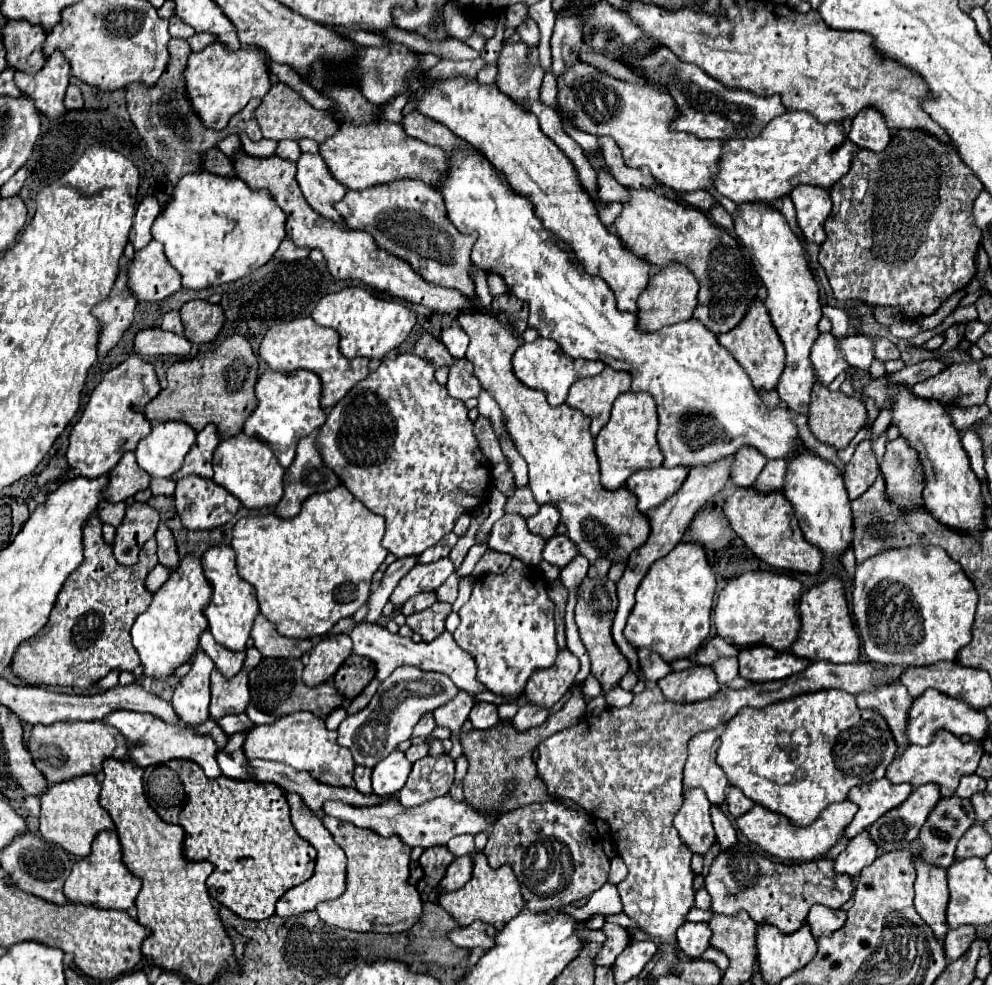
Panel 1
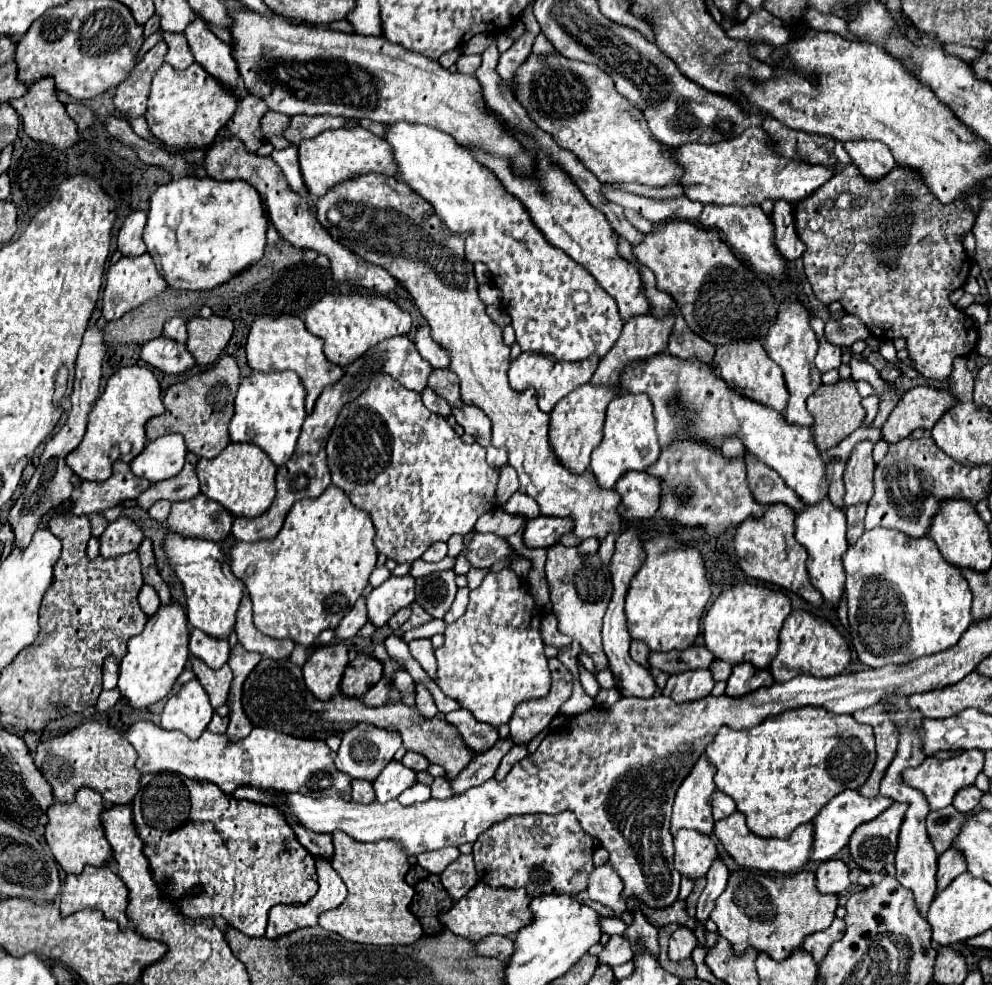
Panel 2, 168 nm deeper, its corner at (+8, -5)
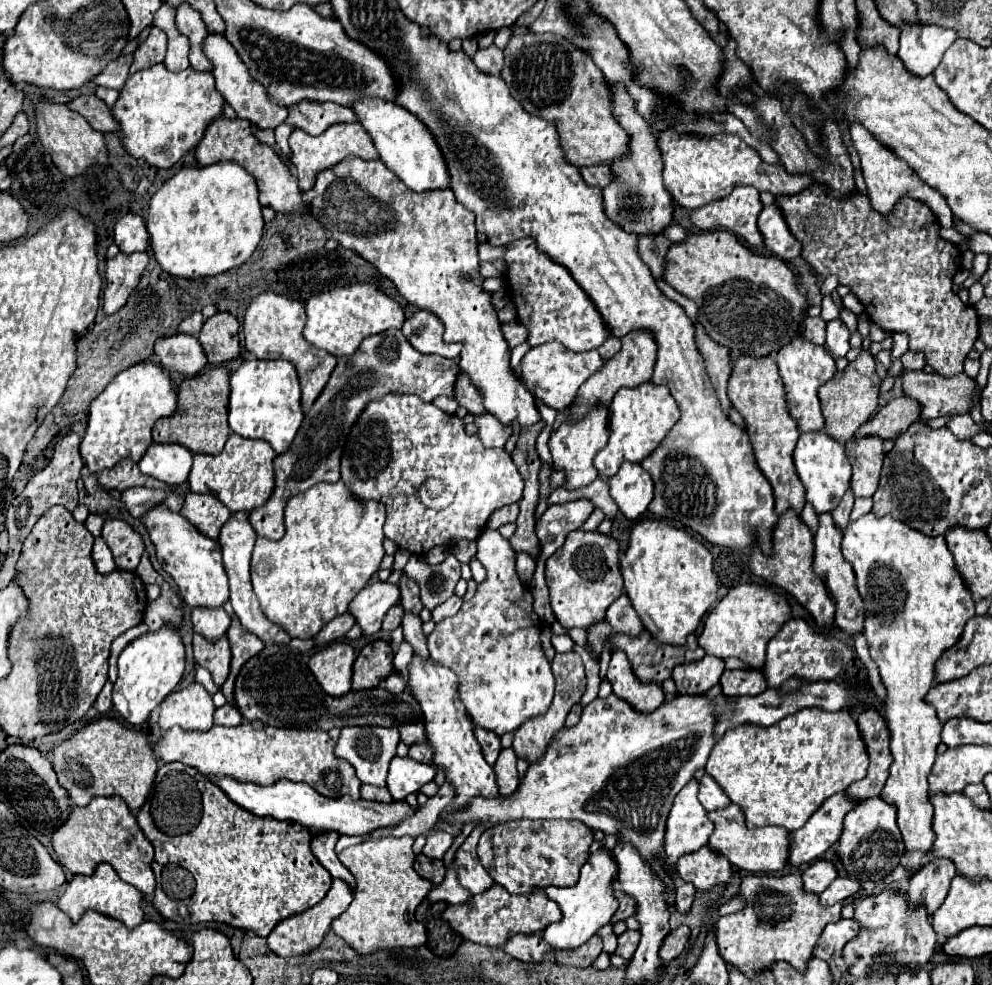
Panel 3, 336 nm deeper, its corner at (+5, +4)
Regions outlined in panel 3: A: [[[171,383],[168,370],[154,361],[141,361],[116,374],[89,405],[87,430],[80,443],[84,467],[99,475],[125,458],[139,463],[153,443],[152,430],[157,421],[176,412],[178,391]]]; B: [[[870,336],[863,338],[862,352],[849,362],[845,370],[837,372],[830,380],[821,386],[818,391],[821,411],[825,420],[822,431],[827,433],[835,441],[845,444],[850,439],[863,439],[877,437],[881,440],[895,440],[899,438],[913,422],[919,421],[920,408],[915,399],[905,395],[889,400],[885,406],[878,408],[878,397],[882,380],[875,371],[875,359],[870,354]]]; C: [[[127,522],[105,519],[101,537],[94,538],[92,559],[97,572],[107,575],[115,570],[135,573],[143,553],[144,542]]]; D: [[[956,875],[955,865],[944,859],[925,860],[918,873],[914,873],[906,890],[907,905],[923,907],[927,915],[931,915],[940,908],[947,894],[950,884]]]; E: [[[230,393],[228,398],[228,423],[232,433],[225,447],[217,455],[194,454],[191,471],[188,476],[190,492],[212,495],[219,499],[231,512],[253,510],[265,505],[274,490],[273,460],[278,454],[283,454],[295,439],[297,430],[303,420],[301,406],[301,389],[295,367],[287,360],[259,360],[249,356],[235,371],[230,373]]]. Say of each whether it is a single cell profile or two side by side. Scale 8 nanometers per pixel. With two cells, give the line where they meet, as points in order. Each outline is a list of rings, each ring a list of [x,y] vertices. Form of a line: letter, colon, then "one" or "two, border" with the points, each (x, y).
A: one
B: two, border (876, 412), (856, 430), (852, 438)
C: two, border (101, 536), (101, 539), (112, 553), (116, 569)
D: one
E: two, border (232, 433), (234, 432), (248, 438), (263, 439), (277, 454)

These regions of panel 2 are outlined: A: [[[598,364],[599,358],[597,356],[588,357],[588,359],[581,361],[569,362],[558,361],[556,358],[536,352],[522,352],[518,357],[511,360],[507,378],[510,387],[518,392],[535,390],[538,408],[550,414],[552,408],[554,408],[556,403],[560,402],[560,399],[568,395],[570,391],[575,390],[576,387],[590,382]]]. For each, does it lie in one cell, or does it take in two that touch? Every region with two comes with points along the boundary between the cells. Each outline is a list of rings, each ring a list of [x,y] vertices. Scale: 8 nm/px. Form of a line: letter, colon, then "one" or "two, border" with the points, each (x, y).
A: one

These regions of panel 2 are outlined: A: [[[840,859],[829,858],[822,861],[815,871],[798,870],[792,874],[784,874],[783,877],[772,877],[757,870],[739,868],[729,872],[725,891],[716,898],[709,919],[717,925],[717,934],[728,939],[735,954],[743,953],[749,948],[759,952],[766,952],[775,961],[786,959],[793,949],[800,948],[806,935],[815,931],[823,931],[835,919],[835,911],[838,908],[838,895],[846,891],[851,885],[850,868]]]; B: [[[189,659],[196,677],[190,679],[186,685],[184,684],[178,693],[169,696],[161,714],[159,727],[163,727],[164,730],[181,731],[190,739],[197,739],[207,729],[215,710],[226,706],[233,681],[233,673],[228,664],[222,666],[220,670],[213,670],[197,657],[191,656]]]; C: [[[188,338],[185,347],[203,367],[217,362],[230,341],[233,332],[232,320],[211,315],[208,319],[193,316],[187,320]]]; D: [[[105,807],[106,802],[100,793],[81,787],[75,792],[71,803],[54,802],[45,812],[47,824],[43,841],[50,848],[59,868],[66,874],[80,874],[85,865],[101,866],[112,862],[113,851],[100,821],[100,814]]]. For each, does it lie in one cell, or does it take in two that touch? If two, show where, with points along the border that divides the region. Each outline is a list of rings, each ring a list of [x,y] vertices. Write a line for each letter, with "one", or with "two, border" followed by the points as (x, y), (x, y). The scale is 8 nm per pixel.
A: two, border (815, 871), (815, 886), (822, 893), (830, 892), (837, 895)
B: two, border (196, 676), (197, 681), (207, 695), (209, 704), (215, 709)
C: one
D: one

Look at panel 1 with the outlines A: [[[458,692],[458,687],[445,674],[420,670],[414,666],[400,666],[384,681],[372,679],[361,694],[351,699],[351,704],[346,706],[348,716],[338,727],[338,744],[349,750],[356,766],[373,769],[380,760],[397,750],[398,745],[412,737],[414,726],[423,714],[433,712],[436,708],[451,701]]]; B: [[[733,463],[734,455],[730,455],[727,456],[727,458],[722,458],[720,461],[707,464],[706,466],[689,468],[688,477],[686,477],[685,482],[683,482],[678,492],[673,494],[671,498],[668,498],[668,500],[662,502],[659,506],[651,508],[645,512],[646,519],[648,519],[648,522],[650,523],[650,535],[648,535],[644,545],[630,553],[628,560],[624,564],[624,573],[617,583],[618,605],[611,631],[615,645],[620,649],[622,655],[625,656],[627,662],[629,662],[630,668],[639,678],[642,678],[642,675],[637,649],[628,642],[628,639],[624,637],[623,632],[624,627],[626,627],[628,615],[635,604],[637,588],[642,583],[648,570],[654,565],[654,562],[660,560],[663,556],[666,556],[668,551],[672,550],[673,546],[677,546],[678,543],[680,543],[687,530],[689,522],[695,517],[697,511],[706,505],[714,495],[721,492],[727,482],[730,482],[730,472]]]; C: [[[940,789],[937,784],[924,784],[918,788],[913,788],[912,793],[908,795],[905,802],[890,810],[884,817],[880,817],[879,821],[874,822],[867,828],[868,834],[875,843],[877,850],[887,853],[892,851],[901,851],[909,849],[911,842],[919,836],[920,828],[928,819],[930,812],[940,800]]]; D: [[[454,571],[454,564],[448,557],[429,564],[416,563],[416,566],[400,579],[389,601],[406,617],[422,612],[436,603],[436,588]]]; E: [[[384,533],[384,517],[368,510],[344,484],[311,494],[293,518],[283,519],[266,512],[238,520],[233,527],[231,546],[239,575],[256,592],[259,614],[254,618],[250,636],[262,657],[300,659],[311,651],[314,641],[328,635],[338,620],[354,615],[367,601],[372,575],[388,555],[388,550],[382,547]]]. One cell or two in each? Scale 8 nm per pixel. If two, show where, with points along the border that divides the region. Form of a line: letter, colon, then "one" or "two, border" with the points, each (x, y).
A: two, border (381, 681), (378, 689), (367, 704), (358, 711), (348, 714)
B: one
C: one
D: two, border (434, 591), (415, 593), (397, 610)
E: two, border (259, 613), (281, 635), (314, 640)

